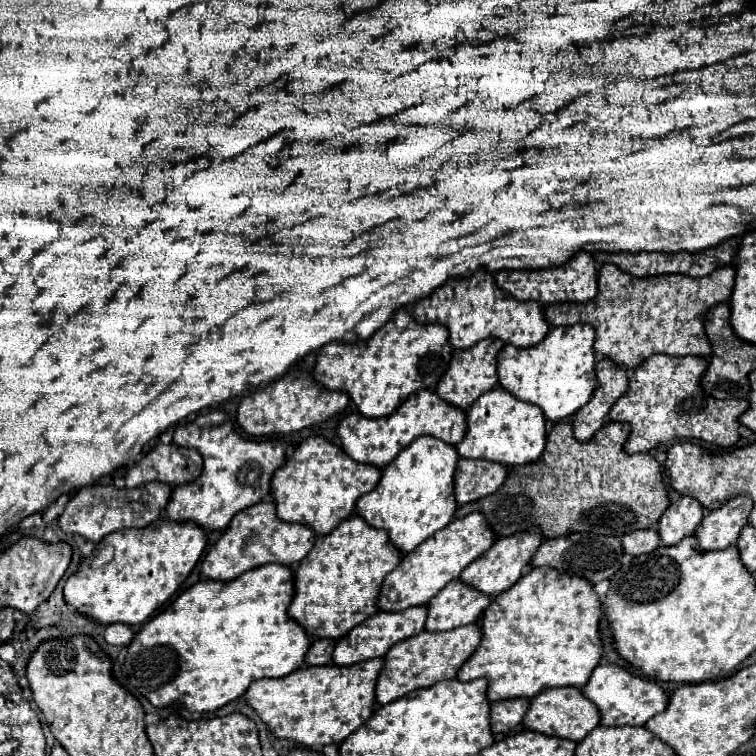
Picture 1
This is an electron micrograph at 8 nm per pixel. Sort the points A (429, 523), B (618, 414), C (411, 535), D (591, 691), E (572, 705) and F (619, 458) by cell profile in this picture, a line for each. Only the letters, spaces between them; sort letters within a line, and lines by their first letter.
A C
B
D
E
F

